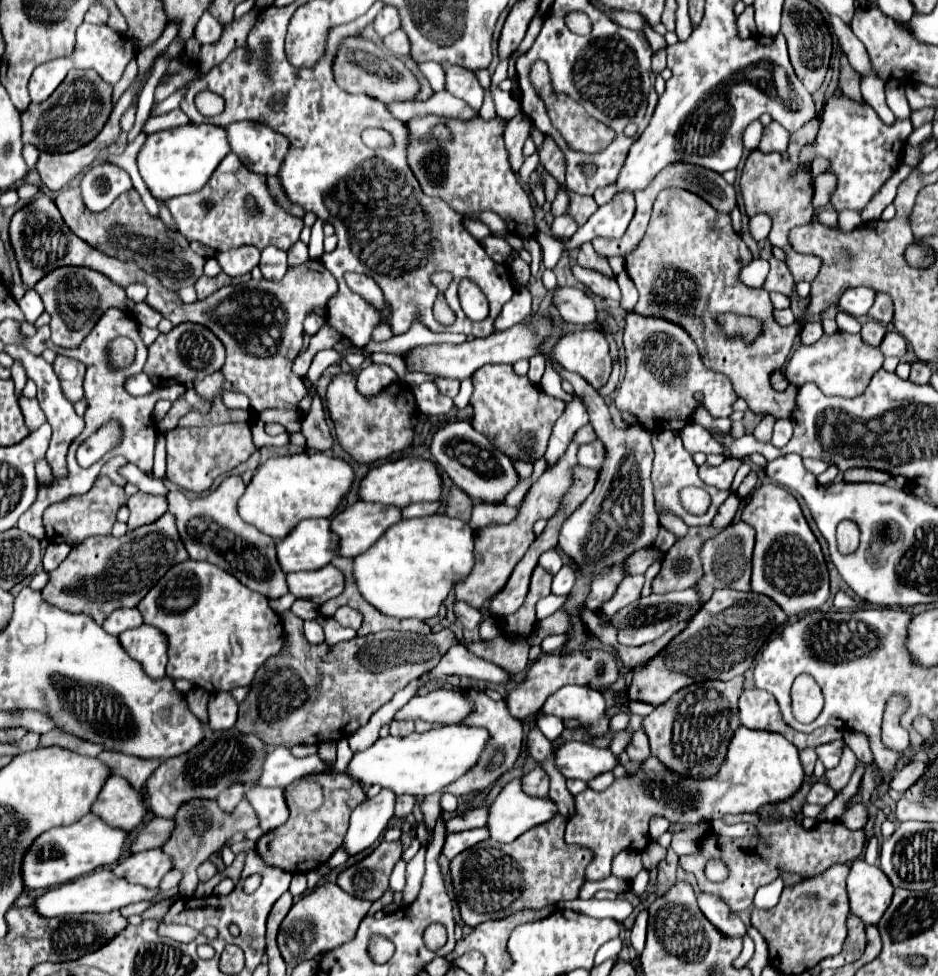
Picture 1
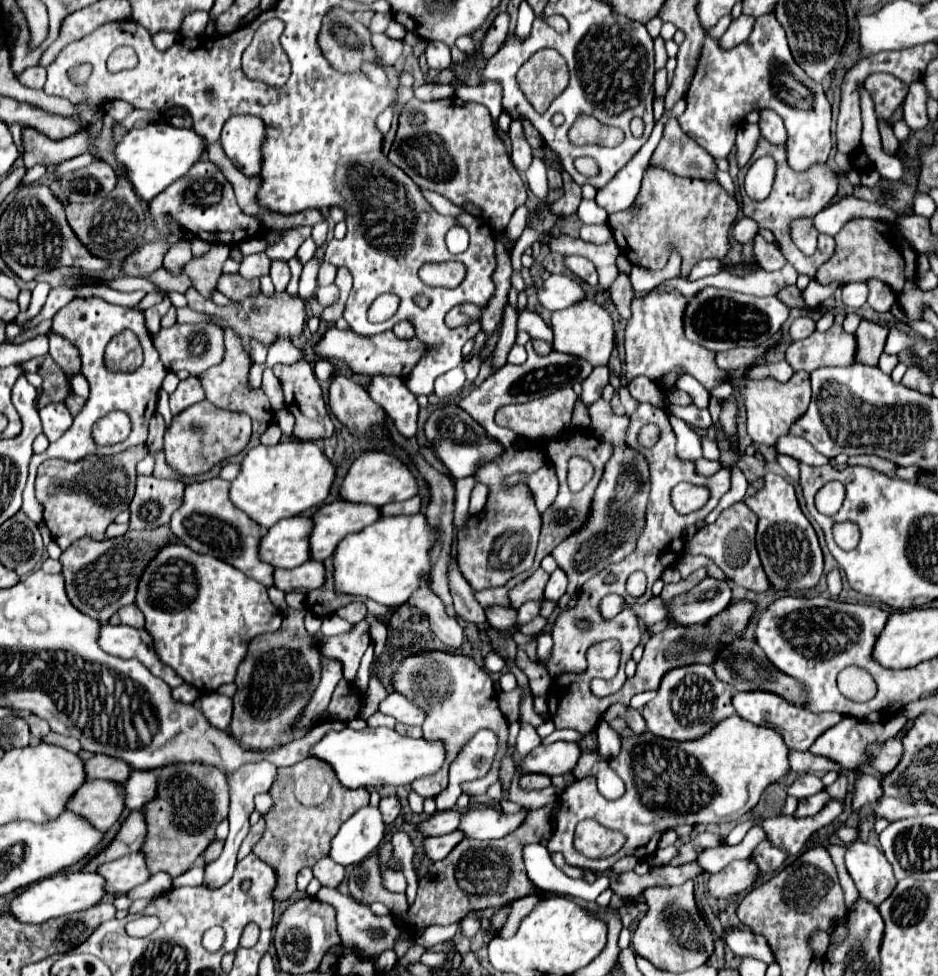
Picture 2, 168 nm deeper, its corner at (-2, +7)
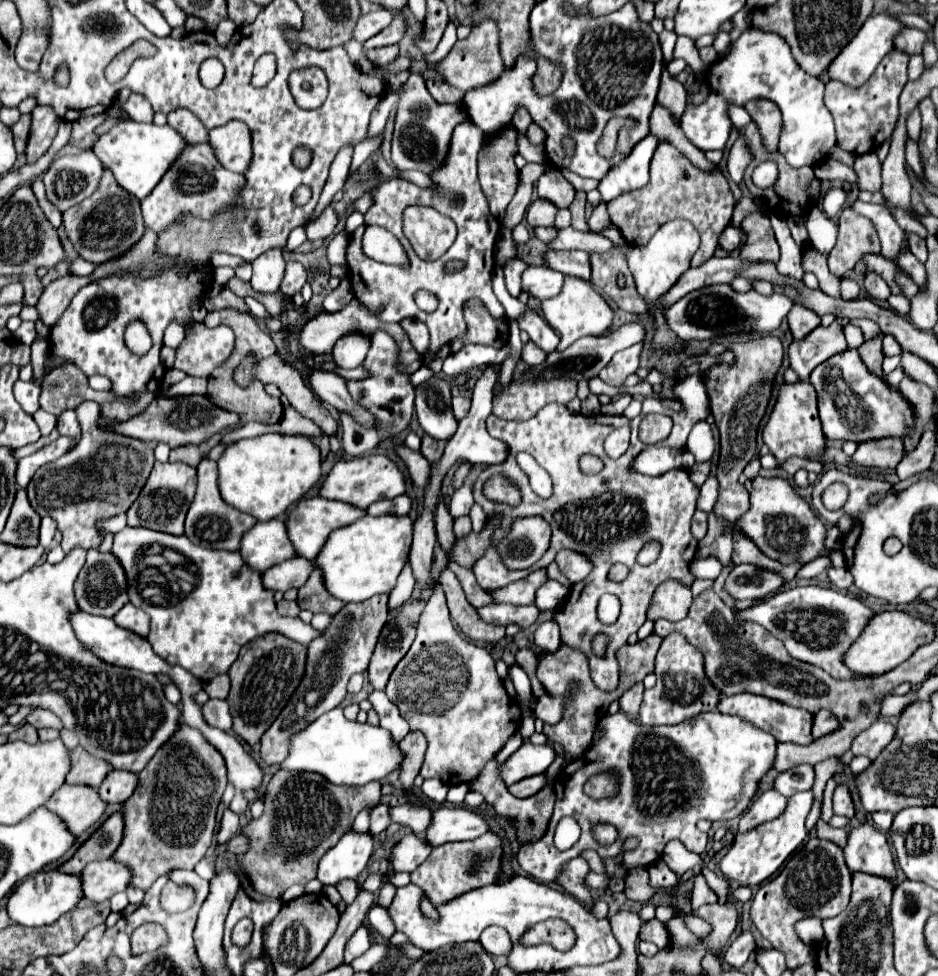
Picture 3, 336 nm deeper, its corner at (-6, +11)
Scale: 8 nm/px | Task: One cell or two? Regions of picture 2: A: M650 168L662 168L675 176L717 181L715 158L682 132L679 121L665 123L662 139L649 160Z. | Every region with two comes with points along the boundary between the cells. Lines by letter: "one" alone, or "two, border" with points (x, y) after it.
A: one

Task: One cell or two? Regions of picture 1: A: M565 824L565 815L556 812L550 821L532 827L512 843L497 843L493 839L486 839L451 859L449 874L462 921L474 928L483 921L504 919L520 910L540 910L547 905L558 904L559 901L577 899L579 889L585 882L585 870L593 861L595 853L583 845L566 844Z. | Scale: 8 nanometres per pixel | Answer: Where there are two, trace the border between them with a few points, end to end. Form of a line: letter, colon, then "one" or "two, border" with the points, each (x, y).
A: one

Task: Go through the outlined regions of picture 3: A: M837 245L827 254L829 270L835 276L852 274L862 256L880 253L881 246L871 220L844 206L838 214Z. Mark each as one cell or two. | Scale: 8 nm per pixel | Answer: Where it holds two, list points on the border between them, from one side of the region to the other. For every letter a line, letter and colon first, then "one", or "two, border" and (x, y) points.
A: one

